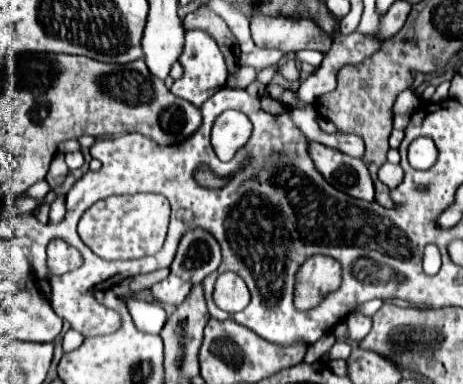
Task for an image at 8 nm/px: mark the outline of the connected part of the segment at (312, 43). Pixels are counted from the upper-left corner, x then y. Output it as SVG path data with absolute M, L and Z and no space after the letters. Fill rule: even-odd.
M256 18L256 22L250 24L250 30L256 46L278 48L284 54L298 50L318 50L326 54L332 44L332 36L308 20L296 22L288 18Z

